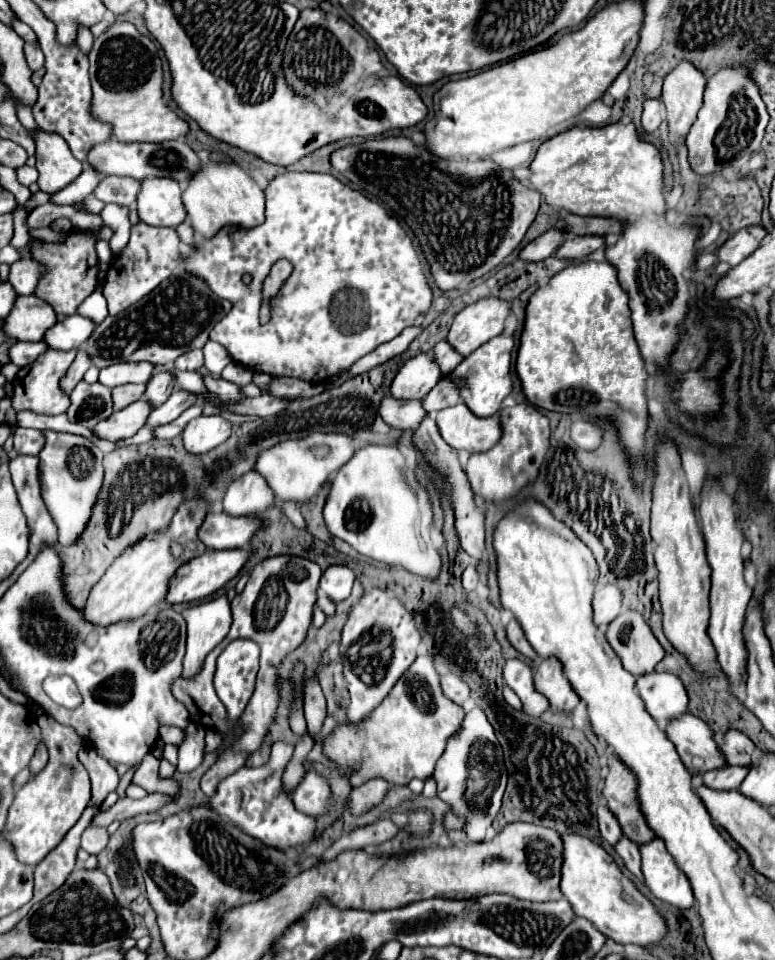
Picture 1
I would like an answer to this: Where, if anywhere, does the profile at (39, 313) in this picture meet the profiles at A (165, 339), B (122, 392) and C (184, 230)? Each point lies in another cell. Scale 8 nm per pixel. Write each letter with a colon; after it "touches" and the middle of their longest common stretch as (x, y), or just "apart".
A: apart
B: apart
C: apart

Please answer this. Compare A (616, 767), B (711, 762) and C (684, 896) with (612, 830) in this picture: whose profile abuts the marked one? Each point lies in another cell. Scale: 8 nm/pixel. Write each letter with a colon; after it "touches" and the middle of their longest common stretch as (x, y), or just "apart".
A: touches (615, 816)
B: apart
C: apart

